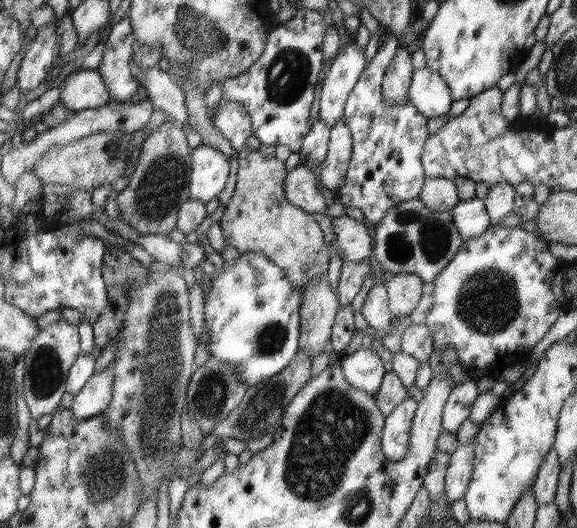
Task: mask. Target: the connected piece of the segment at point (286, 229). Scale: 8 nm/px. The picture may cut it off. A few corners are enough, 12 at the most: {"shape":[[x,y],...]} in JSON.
{"shape":[[245,147],[220,225],[294,286],[328,273],[313,214],[287,201],[284,161]]}

